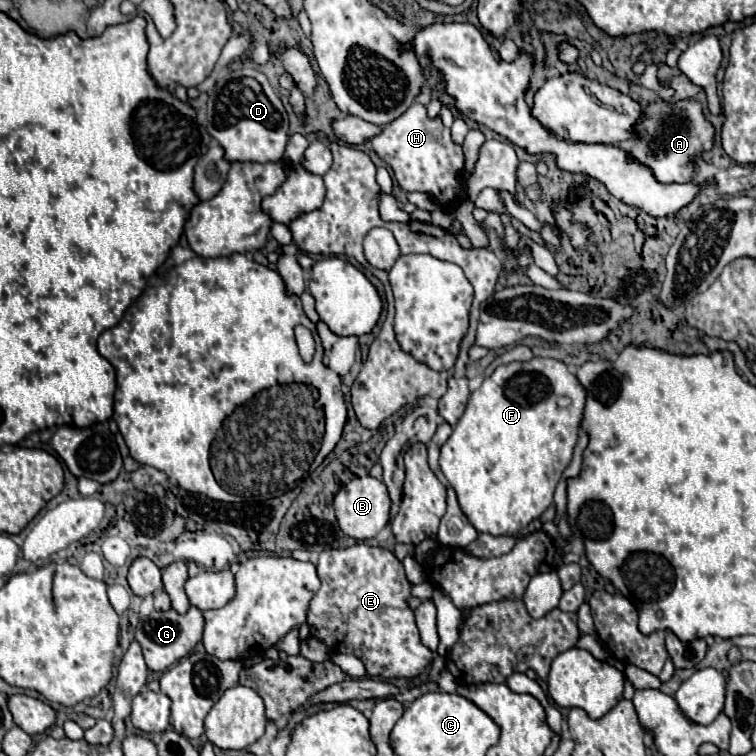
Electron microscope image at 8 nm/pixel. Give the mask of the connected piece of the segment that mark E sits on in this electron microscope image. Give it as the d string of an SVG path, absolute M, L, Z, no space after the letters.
M357 543L345 549L329 549L319 555L317 573L321 579L321 589L311 599L307 611L311 637L319 639L335 653L347 653L361 659L369 677L411 679L417 677L431 663L433 653L421 643L421 635L415 623L415 611L409 607L411 583L405 577L403 563L389 549L371 547L365 543Z

